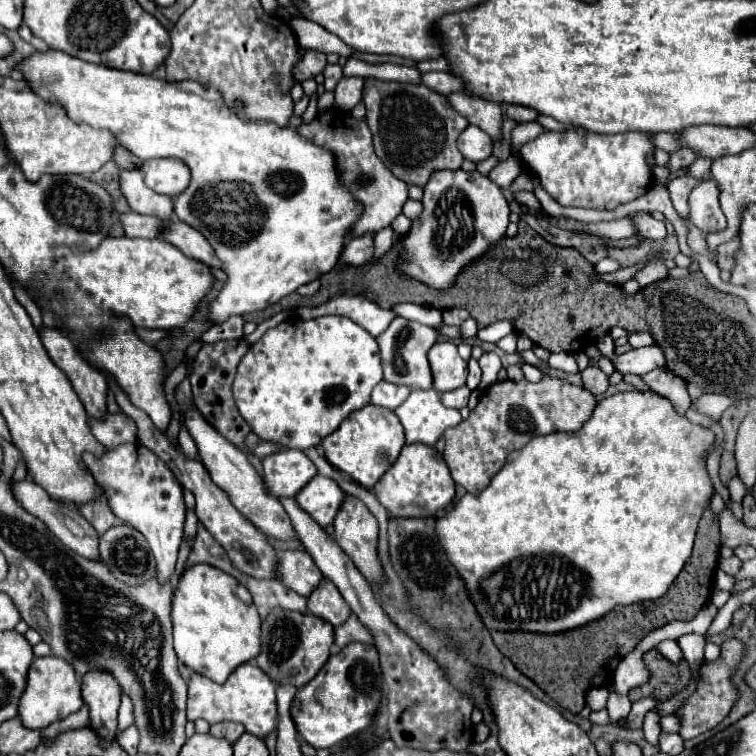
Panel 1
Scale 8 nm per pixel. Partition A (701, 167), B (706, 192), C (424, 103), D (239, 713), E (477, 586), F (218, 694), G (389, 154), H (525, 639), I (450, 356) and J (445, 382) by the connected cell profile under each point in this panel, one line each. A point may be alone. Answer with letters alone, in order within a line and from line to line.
A
B
C G
D F
E
H
I J

